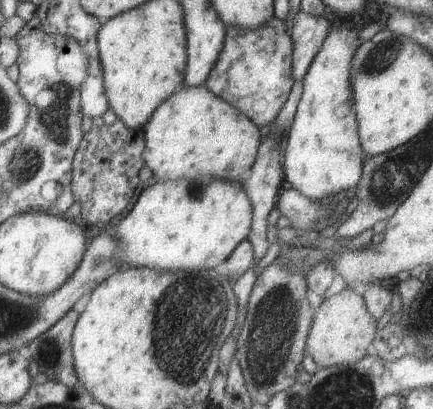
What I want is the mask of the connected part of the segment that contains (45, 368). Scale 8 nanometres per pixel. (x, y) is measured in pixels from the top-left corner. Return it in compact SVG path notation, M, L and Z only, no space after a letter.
M80 307L70 309L54 326L27 344L28 355L36 360L39 371L46 374L48 380L64 383L69 387L74 387L74 384L80 381L73 366L73 330L79 319L79 313Z

